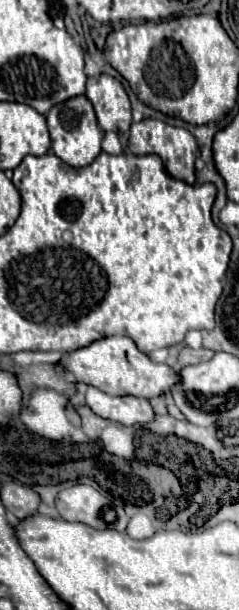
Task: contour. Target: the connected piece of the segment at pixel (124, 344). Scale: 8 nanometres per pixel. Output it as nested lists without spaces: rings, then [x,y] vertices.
[[[129,336],[103,338],[99,342],[93,342],[91,346],[85,346],[83,350],[71,352],[59,364],[63,364],[77,378],[77,382],[95,386],[111,396],[137,396],[151,400],[171,392],[177,384],[183,382],[177,368],[153,362],[149,354],[141,352]]]

